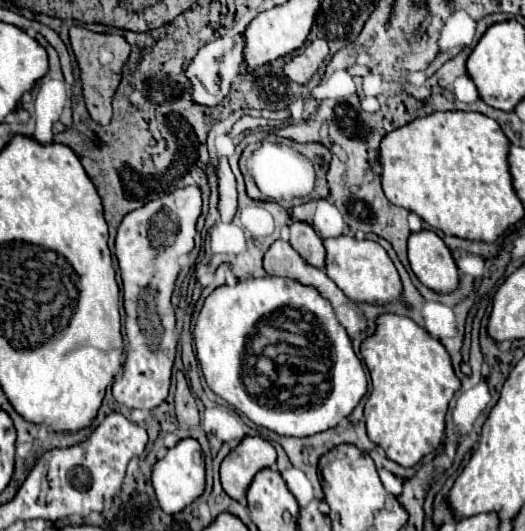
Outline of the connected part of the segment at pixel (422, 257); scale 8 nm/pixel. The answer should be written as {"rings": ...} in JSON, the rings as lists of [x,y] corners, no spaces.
{"rings":[[[434,231],[412,233],[408,259],[416,277],[436,293],[452,293],[458,287],[458,267],[446,243]]]}

